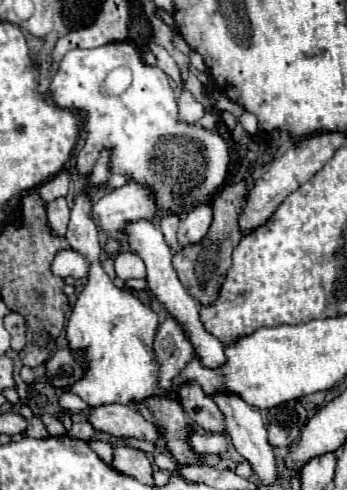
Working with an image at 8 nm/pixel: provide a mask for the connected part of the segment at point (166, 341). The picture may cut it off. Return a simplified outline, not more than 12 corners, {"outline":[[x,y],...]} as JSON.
{"outline":[[173,316],[157,330],[153,348],[161,386],[193,358],[189,334]]}

